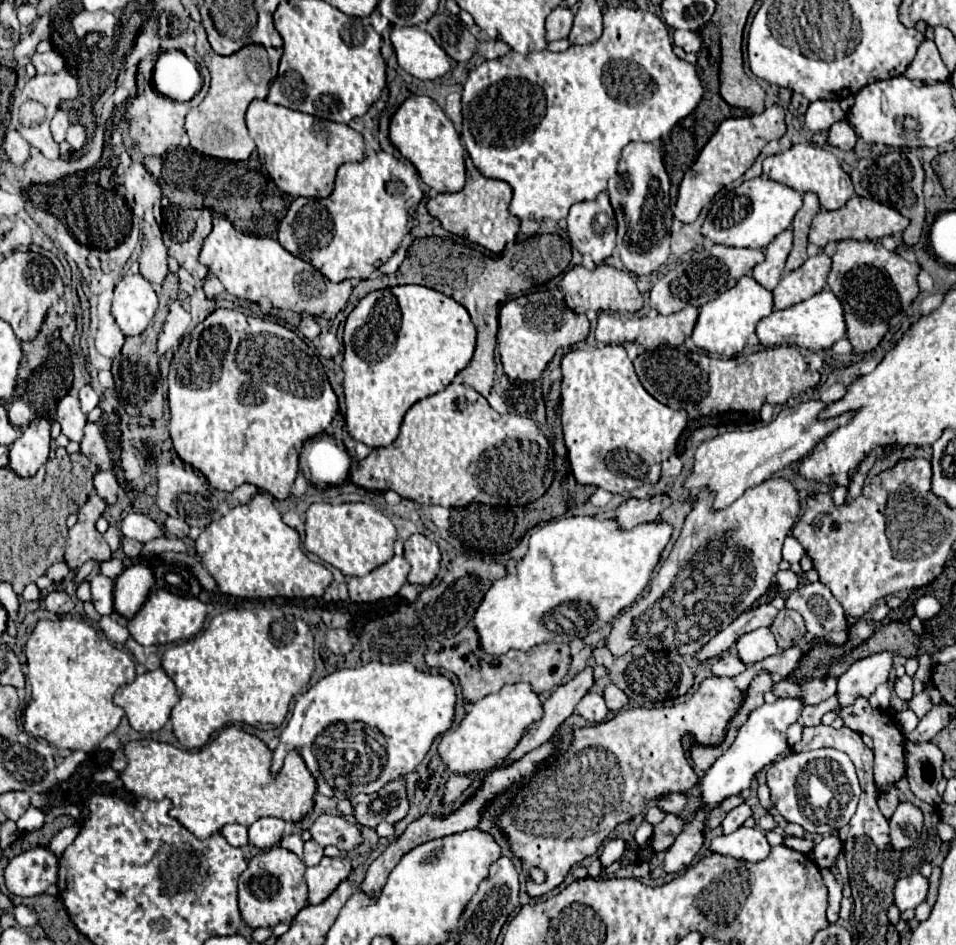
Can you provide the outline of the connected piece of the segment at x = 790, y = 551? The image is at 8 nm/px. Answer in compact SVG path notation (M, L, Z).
M787 536L785 544L783 544L783 560L787 560L789 564L795 564L797 566L803 554L805 554L803 546L793 536Z

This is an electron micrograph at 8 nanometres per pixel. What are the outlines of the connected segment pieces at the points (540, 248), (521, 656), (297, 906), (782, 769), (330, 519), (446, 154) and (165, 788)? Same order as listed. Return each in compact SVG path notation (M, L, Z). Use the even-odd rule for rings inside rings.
M557 234L529 236L527 240L509 242L499 258L489 258L479 250L459 244L451 238L421 238L415 240L407 258L394 274L389 274L389 286L416 284L433 288L463 305L477 329L477 343L473 360L459 372L463 382L475 388L485 398L489 396L495 382L495 344L497 344L497 310L511 296L519 296L539 284L553 280L563 274L571 262L571 246ZM515 245L515 248L513 248ZM449 287L452 287L449 292Z
M465 626L465 630L461 630L453 638L428 641L424 657L425 664L429 668L443 668L459 678L459 684L463 688L463 698L467 702L477 702L479 698L501 690L501 686L517 684L517 682L529 682L535 694L543 694L553 686L561 684L571 660L567 642L545 642L531 648L529 652L509 650L503 656L489 656L479 650L479 642L473 626Z
M273 846L253 856L239 878L239 910L247 926L273 928L279 922L291 922L297 912L307 906L307 884L303 878L305 868L305 862L297 854L281 846Z
M821 748L811 752L791 752L773 762L767 770L767 786L771 790L771 802L779 814L795 824L801 824L811 834L829 836L845 826L845 810L857 810L859 780L855 766L845 752L833 748Z
M311 504L305 512L305 548L329 562L345 576L365 576L393 558L397 532L393 522L375 506L353 504Z
M409 96L401 108L391 118L389 126L389 138L395 144L395 148L413 162L417 168L421 180L431 186L437 192L457 192L465 184L465 148L463 142L451 124L451 120L445 116L445 112L439 108L437 102L433 102L427 96Z
M229 726L219 732L219 738L203 746L201 750L179 750L165 742L155 740L135 740L125 744L123 754L127 758L127 768L119 774L125 790L129 790L135 796L147 796L149 800L171 800L173 808L171 814L177 818L187 830L191 830L197 838L209 838L223 830L225 824L237 822L251 826L255 820L265 816L275 816L281 820L301 820L311 808L313 808L313 794L315 794L315 778L307 770L305 762L297 752L291 752L285 758L283 770L273 778L269 774L271 766L271 750L253 734L247 734L245 730L237 726Z

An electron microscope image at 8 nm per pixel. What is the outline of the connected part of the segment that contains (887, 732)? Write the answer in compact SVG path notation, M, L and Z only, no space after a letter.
M863 697L857 698L857 702L853 702L851 706L839 708L839 716L843 718L847 728L851 728L851 730L855 730L859 734L867 734L867 736L873 738L873 742L875 742L875 746L873 746L873 754L875 754L875 782L885 792L893 782L897 782L905 774L903 736L901 736L899 728L895 726L893 716L887 716L885 712L871 708L869 702Z

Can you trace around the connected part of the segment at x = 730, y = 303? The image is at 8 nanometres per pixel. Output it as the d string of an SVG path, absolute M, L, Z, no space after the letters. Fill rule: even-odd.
M743 276L731 290L723 292L719 298L699 308L699 318L691 334L691 340L695 342L697 348L709 354L733 358L745 348L747 338L757 328L757 322L769 316L771 312L773 312L773 294L767 288L763 288L753 276Z

